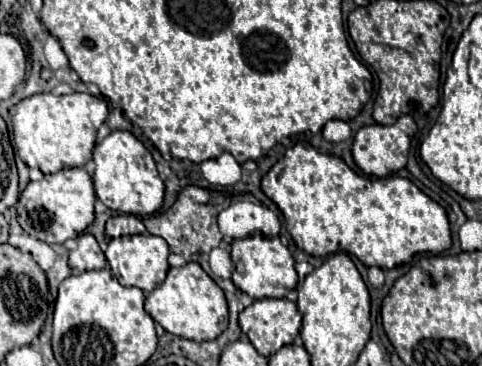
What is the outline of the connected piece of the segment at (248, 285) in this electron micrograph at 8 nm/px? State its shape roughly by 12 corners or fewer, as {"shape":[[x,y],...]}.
{"shape":[[278,236],[234,240],[232,282],[250,298],[296,288]]}

